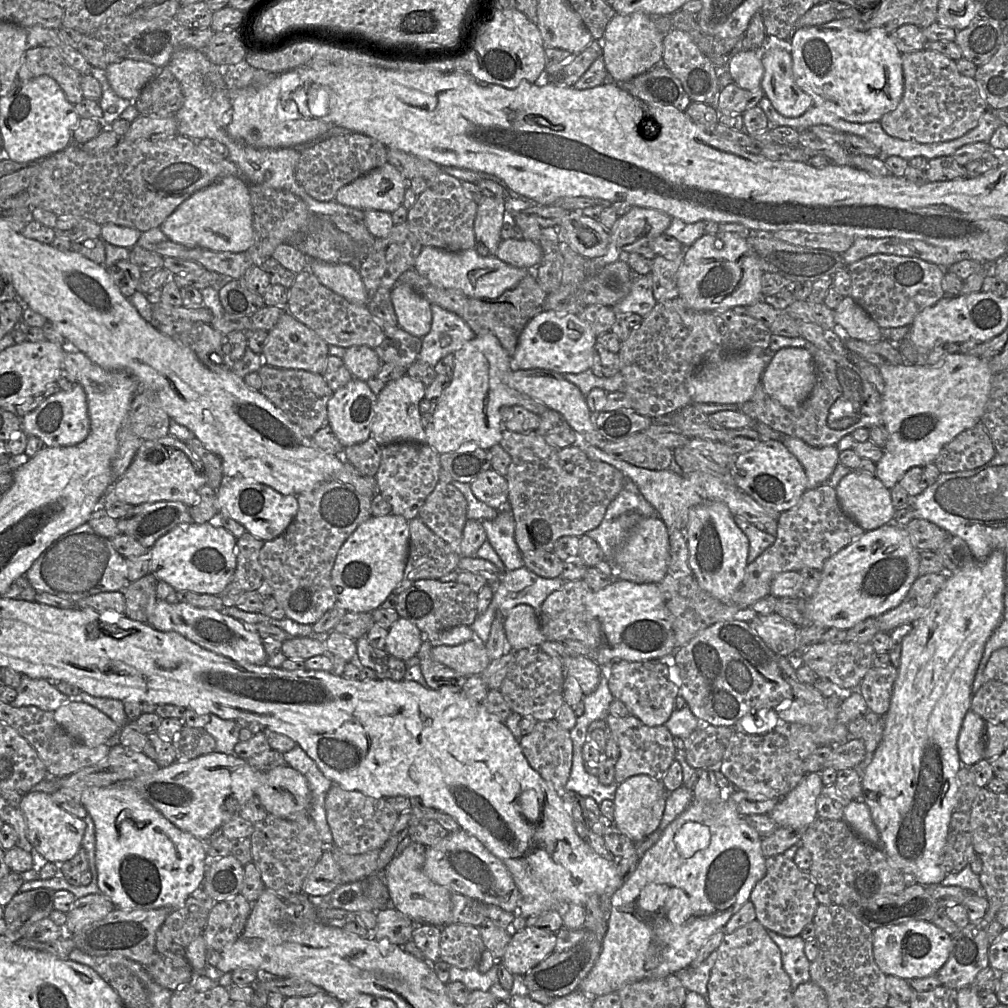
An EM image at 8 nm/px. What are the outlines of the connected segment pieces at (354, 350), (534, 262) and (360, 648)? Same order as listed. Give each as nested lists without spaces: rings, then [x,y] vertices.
[[[367,345],[346,348],[342,360],[352,376],[362,381],[376,377],[382,364],[374,348]]]
[[[511,238],[501,241],[495,256],[508,265],[534,270],[541,261],[542,249],[539,243]]]
[[[366,636],[356,640],[357,658],[359,663],[372,669],[377,679],[391,679],[401,681],[406,670],[405,661],[389,654],[385,649],[373,647]]]

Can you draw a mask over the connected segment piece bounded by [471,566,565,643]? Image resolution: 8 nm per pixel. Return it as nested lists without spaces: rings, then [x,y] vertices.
[[[526,566],[521,568],[505,571],[501,575],[501,581],[495,589],[493,599],[488,606],[487,610],[478,615],[473,624],[471,625],[475,635],[478,636],[484,643],[488,640],[491,630],[491,625],[494,618],[501,617],[505,619],[508,613],[519,604],[527,604],[532,606],[537,614],[540,614],[541,606],[545,599],[554,591],[559,590],[564,584],[565,580],[562,577],[557,578],[544,578],[538,576]]]

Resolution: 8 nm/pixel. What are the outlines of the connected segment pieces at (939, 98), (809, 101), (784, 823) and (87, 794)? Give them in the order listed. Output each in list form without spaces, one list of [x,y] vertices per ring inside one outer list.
[[[919,50],[902,54],[904,92],[896,109],[878,121],[891,137],[918,143],[937,143],[954,140],[976,127],[982,114],[988,110],[987,103],[975,79],[962,75],[956,61],[937,51]]]
[[[783,48],[762,52],[764,75],[761,89],[783,116],[799,117],[814,105],[812,97],[796,83],[792,57]]]
[[[820,773],[806,774],[793,790],[779,799],[768,816],[778,827],[804,830],[817,818],[816,800],[822,788]]]
[[[125,784],[88,787],[81,794],[81,804],[95,826],[95,864],[100,893],[117,908],[178,909],[195,891],[202,888],[209,861],[206,844],[176,827],[132,788]]]

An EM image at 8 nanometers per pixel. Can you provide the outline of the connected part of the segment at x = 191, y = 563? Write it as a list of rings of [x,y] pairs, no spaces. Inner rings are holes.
[[[216,522],[180,524],[155,542],[149,549],[149,558],[149,573],[158,581],[169,584],[175,591],[218,596],[230,583],[236,570],[237,539]]]

